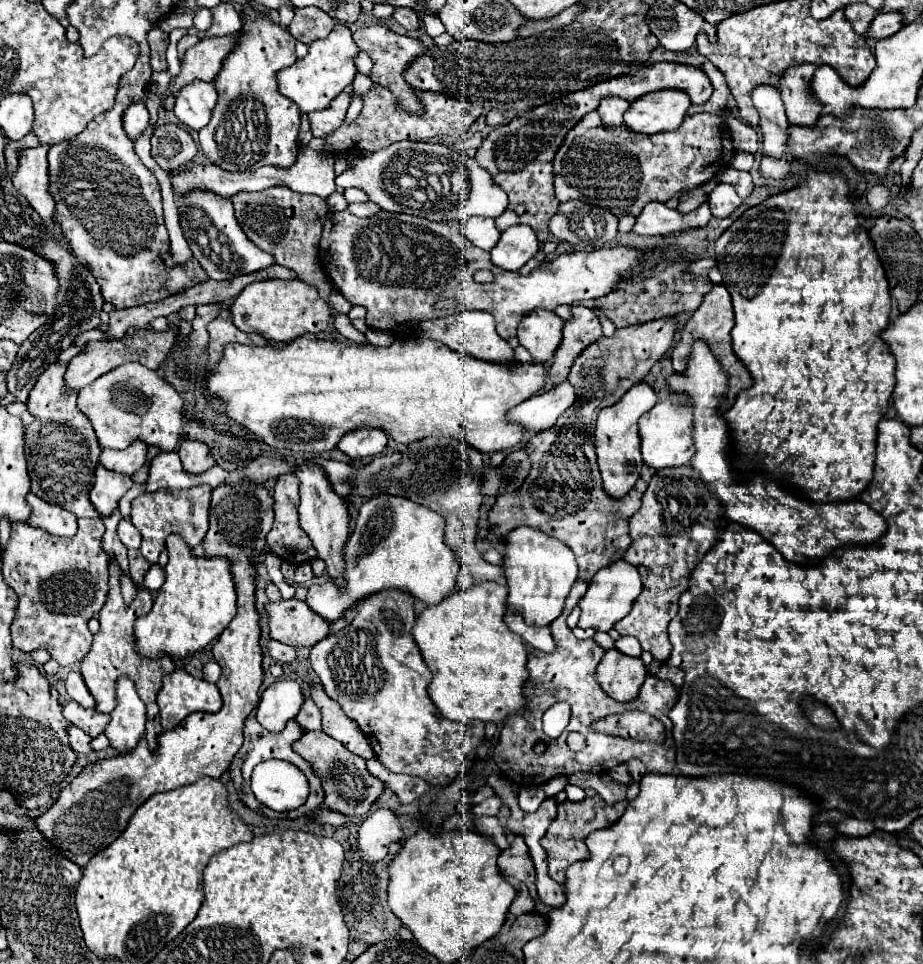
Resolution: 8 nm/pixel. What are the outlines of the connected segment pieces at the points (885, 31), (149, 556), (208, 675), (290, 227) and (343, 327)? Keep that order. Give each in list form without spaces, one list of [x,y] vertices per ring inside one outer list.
[[[896,12],[878,14],[878,16],[872,20],[866,38],[868,38],[868,40],[882,40],[882,38],[888,38],[888,36],[896,34],[896,32],[902,28],[902,20],[904,20],[904,16],[902,16],[902,14],[896,14]]]
[[[152,538],[152,542],[142,542],[140,552],[142,552],[142,556],[144,556],[148,562],[156,564],[156,562],[158,562],[158,554],[160,554],[164,548],[166,548],[166,538]]]
[[[208,662],[208,664],[204,664],[204,668],[202,668],[202,674],[204,674],[204,680],[208,680],[208,682],[218,682],[218,678],[220,678],[220,666],[216,664],[216,662]]]
[[[272,186],[262,192],[236,194],[232,198],[238,224],[246,232],[246,236],[264,252],[276,258],[276,264],[286,266],[298,272],[298,278],[306,284],[318,288],[318,292],[328,302],[332,284],[319,264],[320,232],[324,226],[324,218],[330,212],[326,200],[320,200],[312,194],[296,194],[284,186]]]
[[[332,310],[332,314],[334,314],[334,326],[336,326],[336,330],[338,330],[344,338],[348,338],[348,340],[352,340],[352,342],[356,342],[356,344],[370,344],[370,342],[366,340],[366,336],[352,326],[352,322],[350,322],[348,316],[336,314],[334,310]]]

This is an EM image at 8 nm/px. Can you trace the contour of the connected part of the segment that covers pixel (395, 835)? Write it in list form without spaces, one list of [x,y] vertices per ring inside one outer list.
[[[378,808],[372,812],[358,830],[358,848],[368,864],[374,864],[388,854],[392,842],[404,838],[400,818],[390,808]]]

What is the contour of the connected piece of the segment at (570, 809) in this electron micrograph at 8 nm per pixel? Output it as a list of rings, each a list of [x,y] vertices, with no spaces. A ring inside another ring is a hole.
[[[584,798],[582,802],[562,802],[558,804],[558,816],[552,820],[548,832],[544,834],[544,838],[540,840],[540,844],[544,846],[544,850],[548,852],[548,872],[550,876],[564,884],[566,882],[566,868],[582,858],[588,858],[588,848],[584,844],[586,836],[598,828],[606,828],[610,824],[616,822],[616,818],[620,818],[626,810],[628,802],[616,802],[616,804],[606,804],[604,800],[594,802],[592,798]]]

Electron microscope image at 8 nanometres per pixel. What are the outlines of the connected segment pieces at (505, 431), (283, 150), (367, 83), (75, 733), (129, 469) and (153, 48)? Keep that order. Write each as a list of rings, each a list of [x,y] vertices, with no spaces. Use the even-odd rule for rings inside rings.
[[[304,336],[284,344],[282,348],[252,348],[242,344],[226,346],[216,372],[206,378],[206,390],[210,390],[212,396],[222,398],[226,414],[254,432],[262,442],[302,456],[328,452],[338,446],[346,432],[366,424],[382,428],[402,444],[412,444],[428,436],[452,436],[476,450],[494,452],[522,442],[524,430],[510,424],[506,412],[536,394],[546,384],[544,374],[544,364],[534,360],[524,366],[516,364],[516,368],[508,370],[508,366],[480,362],[468,354],[448,350],[442,342],[428,338],[402,338],[394,340],[388,348],[372,348]]]
[[[246,10],[248,18],[244,20],[244,34],[240,38],[240,44],[228,54],[224,60],[222,70],[218,72],[214,84],[218,90],[218,104],[212,112],[212,120],[200,130],[200,148],[204,154],[228,172],[244,172],[244,170],[256,170],[260,166],[276,166],[276,168],[288,168],[296,162],[296,154],[300,150],[298,144],[298,130],[300,130],[300,110],[298,106],[280,94],[276,74],[296,62],[294,44],[296,38],[288,32],[288,28],[282,28],[280,24],[274,24],[266,14],[256,10]]]
[[[358,72],[352,86],[354,86],[354,94],[356,94],[356,96],[364,96],[364,94],[372,88],[372,80],[370,80],[368,76],[364,76],[364,74]]]
[[[70,726],[68,734],[70,734],[70,746],[74,752],[78,752],[78,754],[90,754],[92,752],[92,746],[90,746],[92,738],[88,734],[84,734],[76,726]]]
[[[132,442],[132,446],[124,450],[102,450],[100,464],[108,470],[120,472],[120,474],[134,474],[146,464],[148,444],[146,442]]]
[[[160,28],[150,30],[148,34],[148,44],[150,44],[150,64],[152,70],[166,70],[166,48],[168,48],[168,34],[162,32]]]

